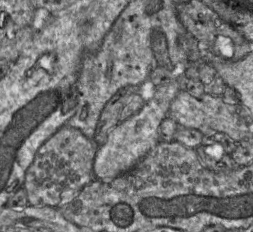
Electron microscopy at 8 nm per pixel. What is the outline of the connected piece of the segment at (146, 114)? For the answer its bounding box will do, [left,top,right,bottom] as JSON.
[94,78,179,180]

